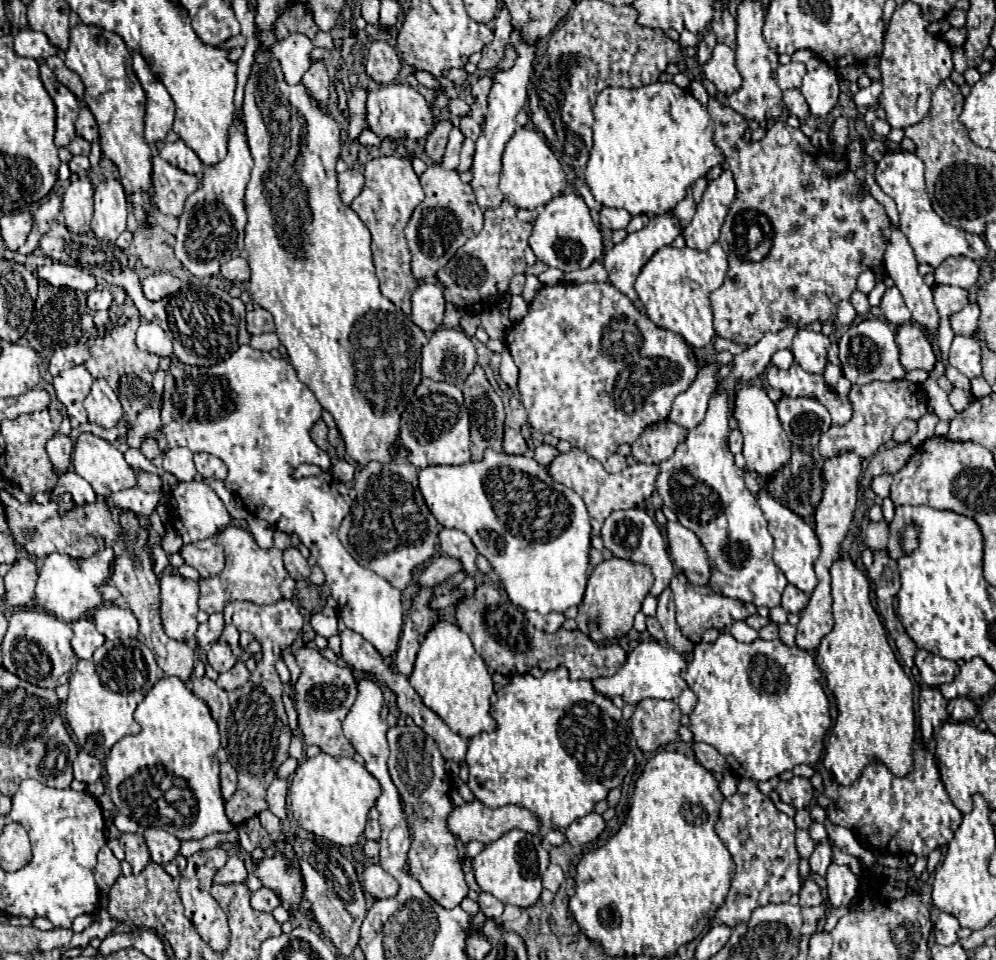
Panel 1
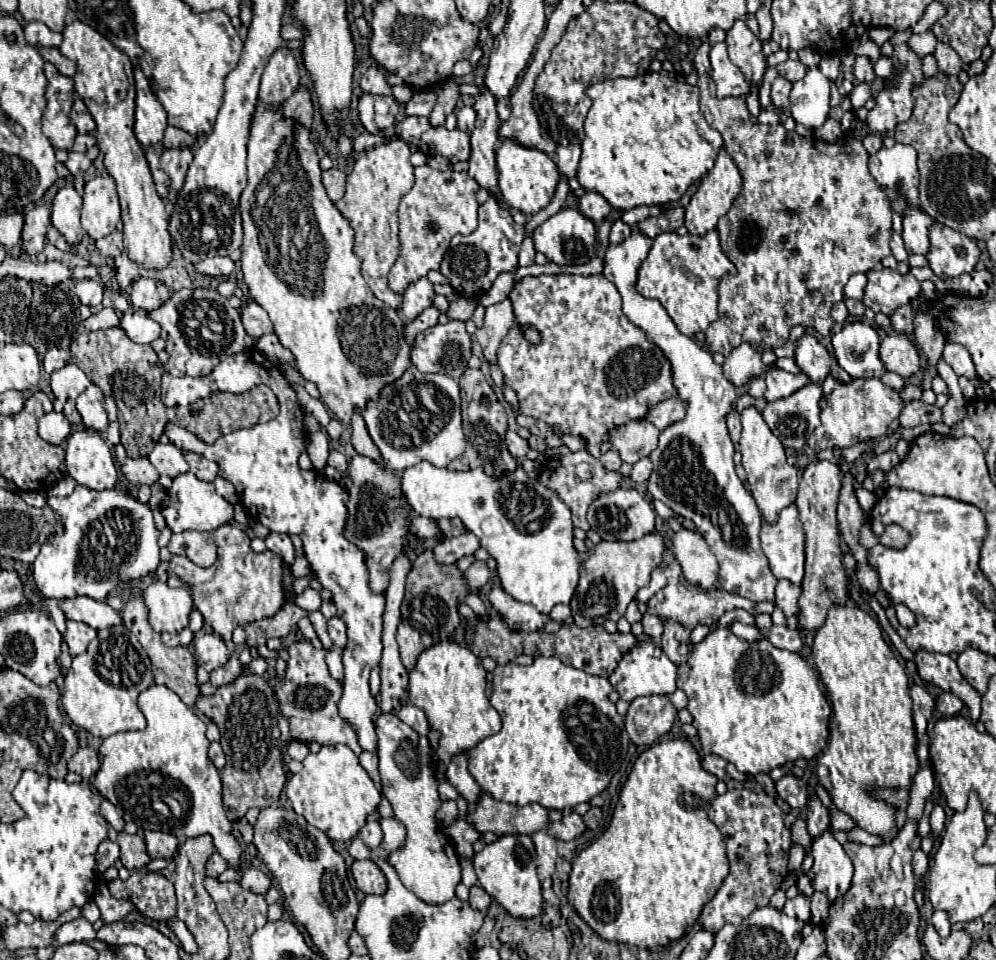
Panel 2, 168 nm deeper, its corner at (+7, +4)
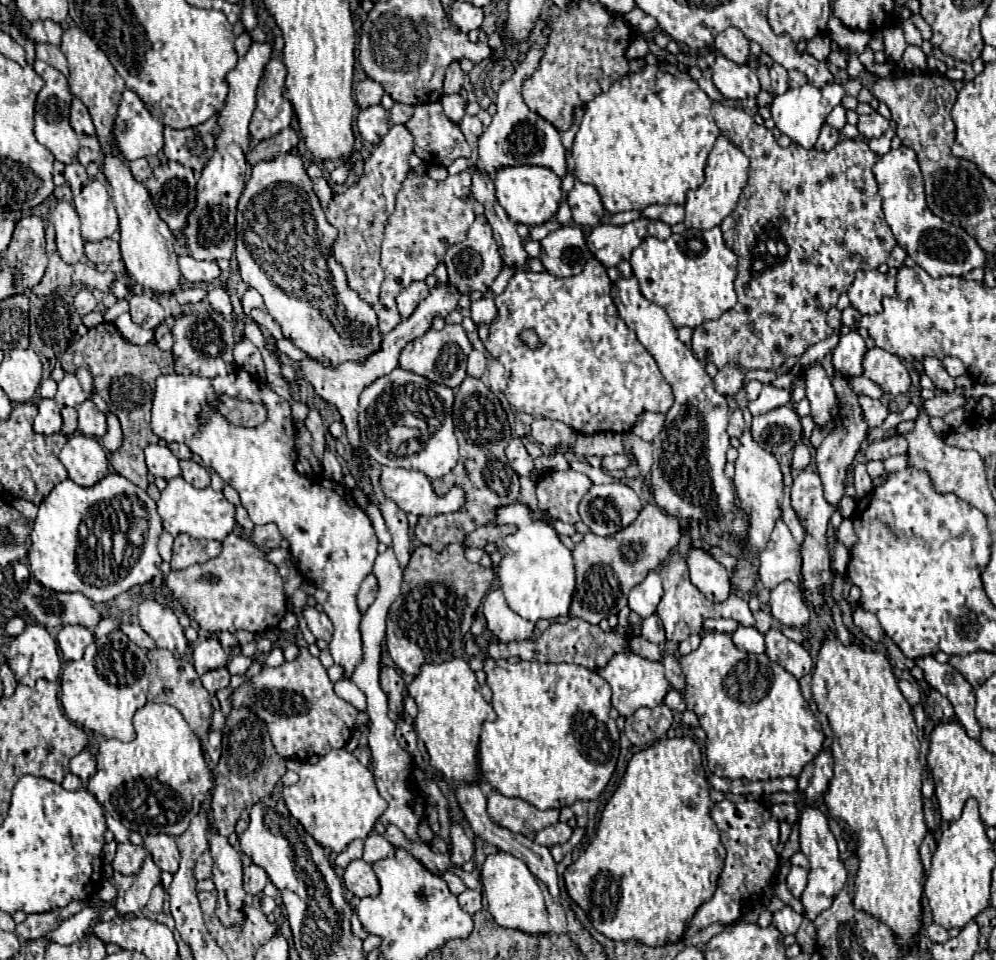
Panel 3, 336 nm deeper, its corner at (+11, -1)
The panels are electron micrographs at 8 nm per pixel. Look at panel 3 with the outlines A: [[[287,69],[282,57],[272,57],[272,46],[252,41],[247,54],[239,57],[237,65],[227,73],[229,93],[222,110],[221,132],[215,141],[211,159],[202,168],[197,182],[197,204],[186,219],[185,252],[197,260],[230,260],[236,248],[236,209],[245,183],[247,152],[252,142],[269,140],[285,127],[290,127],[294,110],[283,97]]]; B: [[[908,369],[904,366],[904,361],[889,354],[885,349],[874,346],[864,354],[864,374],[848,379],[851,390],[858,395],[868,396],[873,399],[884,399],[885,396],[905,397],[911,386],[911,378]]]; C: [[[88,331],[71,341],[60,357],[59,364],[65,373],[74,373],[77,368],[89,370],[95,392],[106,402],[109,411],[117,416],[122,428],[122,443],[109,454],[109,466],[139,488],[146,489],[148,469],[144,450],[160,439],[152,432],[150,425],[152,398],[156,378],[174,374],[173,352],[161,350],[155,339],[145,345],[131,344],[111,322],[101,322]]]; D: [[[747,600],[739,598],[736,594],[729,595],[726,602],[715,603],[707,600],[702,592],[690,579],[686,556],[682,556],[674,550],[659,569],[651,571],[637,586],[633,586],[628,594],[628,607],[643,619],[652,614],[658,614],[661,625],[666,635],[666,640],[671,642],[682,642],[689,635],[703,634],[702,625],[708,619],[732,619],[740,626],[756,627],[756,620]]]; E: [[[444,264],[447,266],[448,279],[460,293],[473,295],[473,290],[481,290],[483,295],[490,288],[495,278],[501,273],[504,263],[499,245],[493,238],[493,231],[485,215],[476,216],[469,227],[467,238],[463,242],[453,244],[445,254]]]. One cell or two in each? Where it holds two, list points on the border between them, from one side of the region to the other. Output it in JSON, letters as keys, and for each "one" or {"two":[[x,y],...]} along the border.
{"A":{"two":[[271,56],[264,65],[255,91],[255,107],[247,127],[251,142]]},"B":{"two":[[862,375],[868,377],[885,395]]},"C":"one","D":{"two":[[657,570],[661,578],[662,595],[656,605],[656,613]]},"E":"one"}

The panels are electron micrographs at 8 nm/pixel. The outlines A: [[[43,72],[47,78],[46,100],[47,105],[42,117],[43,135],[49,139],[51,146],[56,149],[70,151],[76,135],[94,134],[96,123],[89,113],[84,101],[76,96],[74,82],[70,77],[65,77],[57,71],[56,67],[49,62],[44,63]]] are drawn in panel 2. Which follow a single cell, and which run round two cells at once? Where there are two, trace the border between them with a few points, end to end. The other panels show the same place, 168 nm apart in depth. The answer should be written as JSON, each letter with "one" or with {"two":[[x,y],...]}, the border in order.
{"A":{"two":[[75,95],[69,111],[69,121],[78,133]]}}

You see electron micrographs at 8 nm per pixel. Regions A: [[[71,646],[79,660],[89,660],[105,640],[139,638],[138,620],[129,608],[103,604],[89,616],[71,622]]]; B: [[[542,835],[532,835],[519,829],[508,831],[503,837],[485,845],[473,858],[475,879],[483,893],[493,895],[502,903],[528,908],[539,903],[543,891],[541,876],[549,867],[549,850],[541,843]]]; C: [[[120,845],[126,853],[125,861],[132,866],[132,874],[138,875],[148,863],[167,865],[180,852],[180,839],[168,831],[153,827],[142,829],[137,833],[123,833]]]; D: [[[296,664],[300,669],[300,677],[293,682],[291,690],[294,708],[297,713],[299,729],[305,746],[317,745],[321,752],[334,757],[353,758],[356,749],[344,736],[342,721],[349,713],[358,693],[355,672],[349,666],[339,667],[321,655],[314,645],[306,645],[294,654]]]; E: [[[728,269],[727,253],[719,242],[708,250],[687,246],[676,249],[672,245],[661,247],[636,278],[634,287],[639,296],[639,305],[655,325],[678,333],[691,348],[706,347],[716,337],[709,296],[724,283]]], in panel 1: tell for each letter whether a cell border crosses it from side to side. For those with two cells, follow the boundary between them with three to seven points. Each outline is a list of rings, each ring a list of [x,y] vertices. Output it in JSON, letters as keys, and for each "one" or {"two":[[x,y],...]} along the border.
{"A":{"two":[[89,615],[91,622],[105,639]]},"B":"one","C":{"two":[[141,832],[147,847],[151,861]]},"D":"one","E":"one"}

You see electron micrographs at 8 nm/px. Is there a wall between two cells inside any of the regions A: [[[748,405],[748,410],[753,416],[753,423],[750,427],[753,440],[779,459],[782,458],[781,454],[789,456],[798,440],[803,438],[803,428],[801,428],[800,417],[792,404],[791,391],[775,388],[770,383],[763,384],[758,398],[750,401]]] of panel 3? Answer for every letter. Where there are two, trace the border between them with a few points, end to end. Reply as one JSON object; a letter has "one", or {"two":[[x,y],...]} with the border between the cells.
{"A":{"two":[[791,404],[780,405],[753,417]]}}

